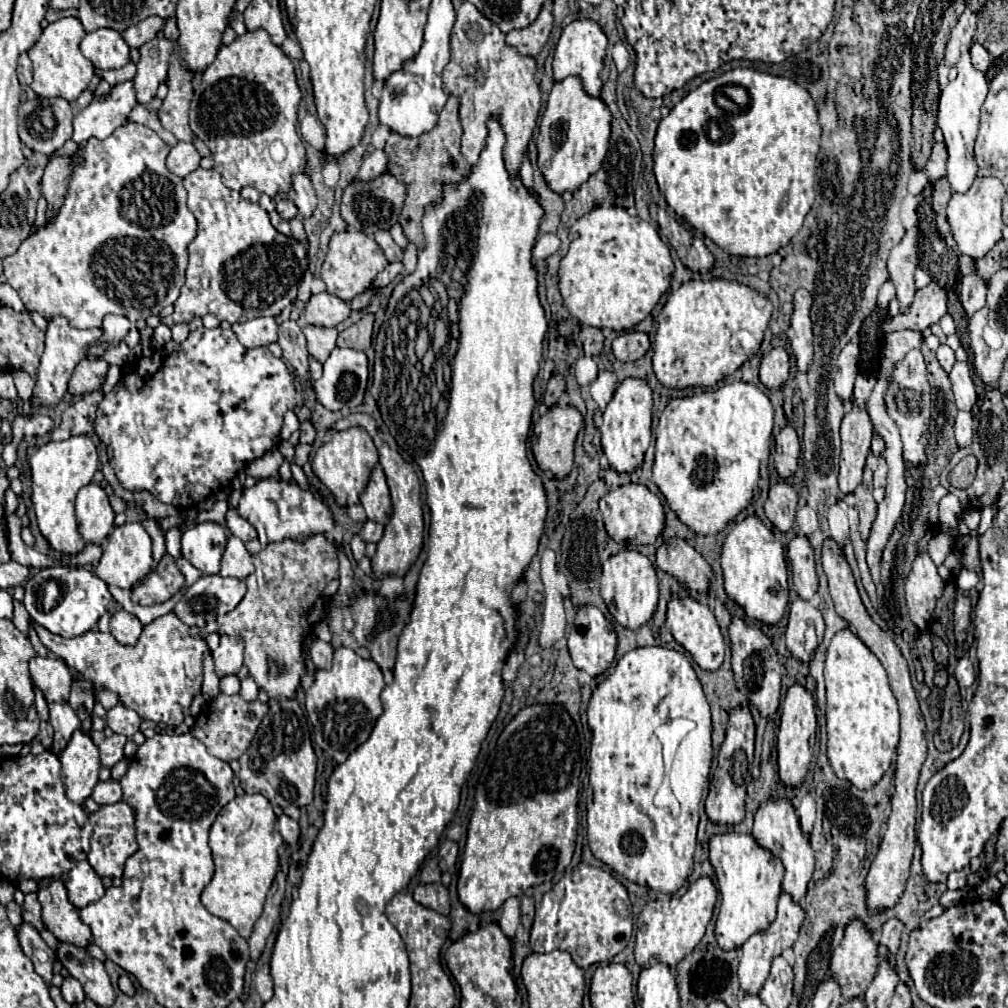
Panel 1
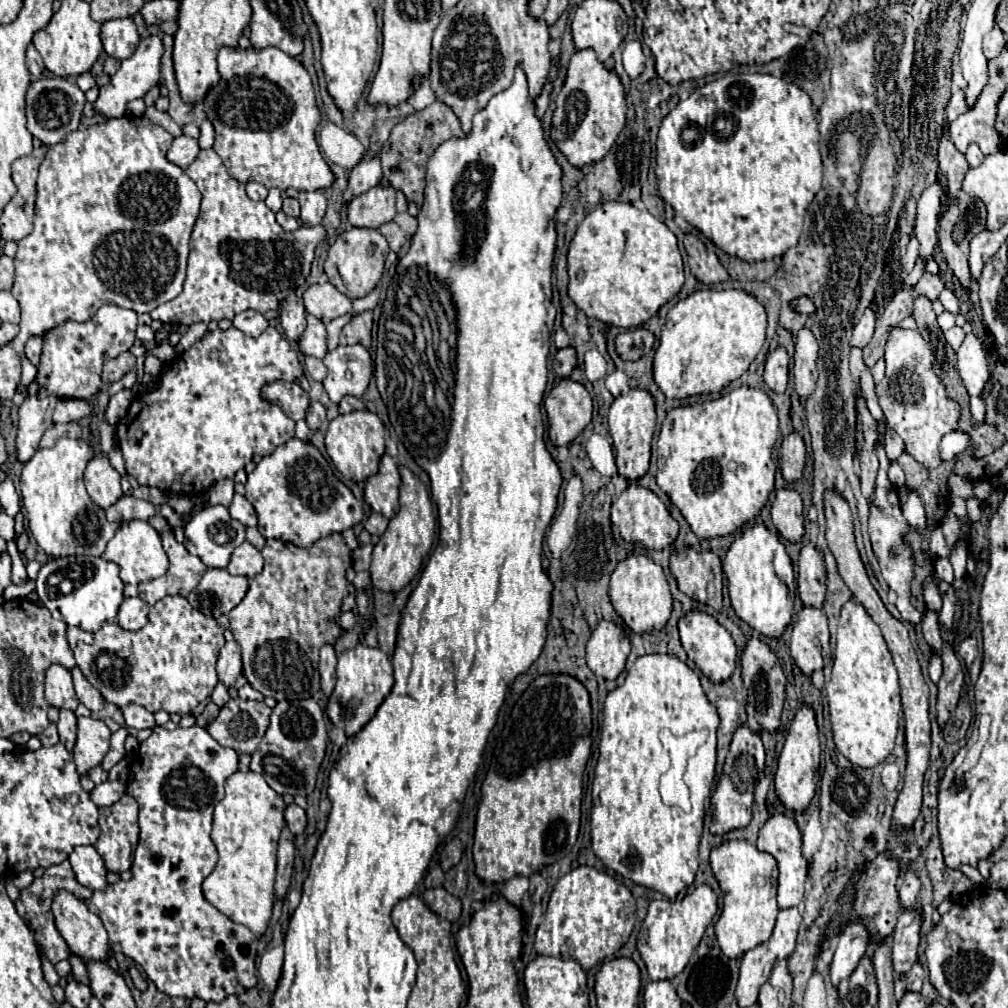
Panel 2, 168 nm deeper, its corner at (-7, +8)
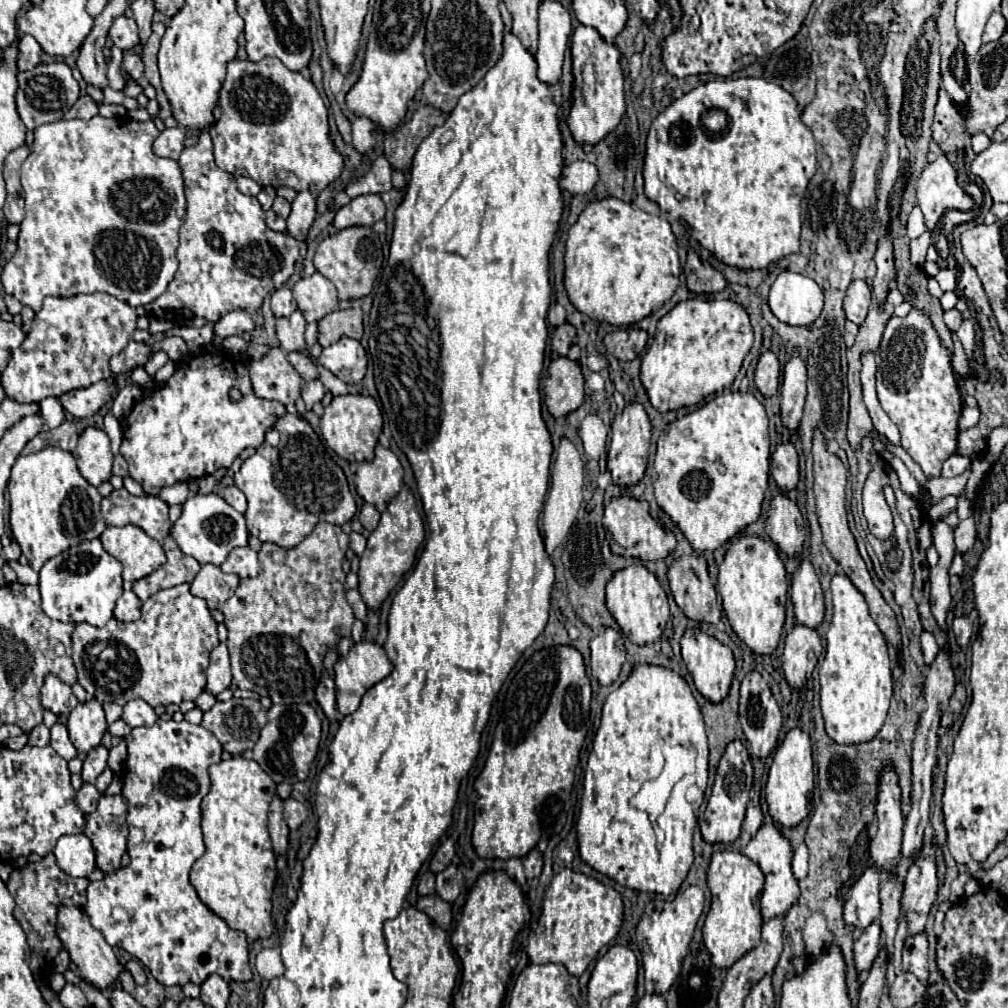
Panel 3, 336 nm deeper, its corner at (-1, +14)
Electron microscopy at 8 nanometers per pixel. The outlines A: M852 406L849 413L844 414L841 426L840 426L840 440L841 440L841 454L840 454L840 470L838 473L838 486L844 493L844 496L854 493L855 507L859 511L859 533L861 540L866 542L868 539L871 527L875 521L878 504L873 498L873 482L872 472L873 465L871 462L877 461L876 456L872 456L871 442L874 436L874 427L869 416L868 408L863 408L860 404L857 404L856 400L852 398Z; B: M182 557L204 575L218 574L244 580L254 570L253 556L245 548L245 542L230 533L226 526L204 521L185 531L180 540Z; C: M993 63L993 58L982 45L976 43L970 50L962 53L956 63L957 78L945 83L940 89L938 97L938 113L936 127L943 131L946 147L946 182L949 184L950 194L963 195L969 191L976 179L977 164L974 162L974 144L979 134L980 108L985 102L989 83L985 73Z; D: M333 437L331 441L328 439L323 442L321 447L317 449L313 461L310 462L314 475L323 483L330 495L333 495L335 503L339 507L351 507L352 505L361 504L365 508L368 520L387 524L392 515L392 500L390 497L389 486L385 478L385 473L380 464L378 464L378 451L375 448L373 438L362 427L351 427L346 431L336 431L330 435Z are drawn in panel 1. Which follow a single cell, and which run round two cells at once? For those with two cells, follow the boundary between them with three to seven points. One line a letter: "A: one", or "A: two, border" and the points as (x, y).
A: two, border (870, 454), (867, 457), (860, 484), (854, 492)
B: two, border (227, 530), (222, 552), (218, 574)
C: two, border (968, 50), (970, 63), (984, 74)
D: two, border (377, 463), (370, 472), (366, 486), (359, 495), (360, 502)

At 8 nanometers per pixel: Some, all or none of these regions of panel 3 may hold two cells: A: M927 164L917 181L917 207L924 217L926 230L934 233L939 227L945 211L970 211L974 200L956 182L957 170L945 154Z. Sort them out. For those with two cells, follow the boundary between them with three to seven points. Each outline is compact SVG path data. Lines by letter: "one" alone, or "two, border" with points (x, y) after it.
A: one

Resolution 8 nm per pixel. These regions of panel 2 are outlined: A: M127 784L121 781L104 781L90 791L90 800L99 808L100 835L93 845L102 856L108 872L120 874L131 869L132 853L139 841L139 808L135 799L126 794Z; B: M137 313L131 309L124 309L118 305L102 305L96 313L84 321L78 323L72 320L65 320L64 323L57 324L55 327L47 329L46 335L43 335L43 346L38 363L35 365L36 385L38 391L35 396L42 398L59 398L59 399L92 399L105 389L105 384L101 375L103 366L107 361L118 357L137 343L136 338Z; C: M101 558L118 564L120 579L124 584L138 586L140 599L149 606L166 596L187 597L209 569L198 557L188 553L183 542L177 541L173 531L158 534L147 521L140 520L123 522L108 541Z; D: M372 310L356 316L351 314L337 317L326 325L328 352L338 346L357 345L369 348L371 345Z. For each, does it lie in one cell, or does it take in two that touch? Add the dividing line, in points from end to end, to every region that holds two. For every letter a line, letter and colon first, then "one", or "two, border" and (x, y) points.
A: two, border (125, 794), (112, 804), (99, 808)
B: one
C: two, border (161, 534), (161, 544), (168, 559), (167, 569), (160, 576), (140, 582), (137, 585)
D: two, border (351, 316), (339, 330), (339, 345)

